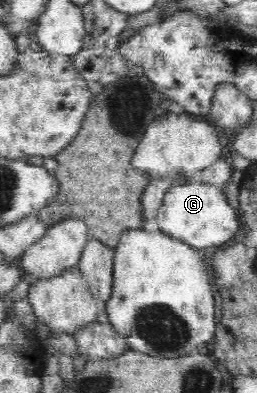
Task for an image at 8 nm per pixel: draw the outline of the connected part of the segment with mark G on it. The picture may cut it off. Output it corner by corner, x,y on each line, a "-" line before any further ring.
192,181
171,187
156,211
154,226
157,230
181,240
193,248
207,248
211,244
225,244
238,231
237,211
227,203
222,189
205,182

